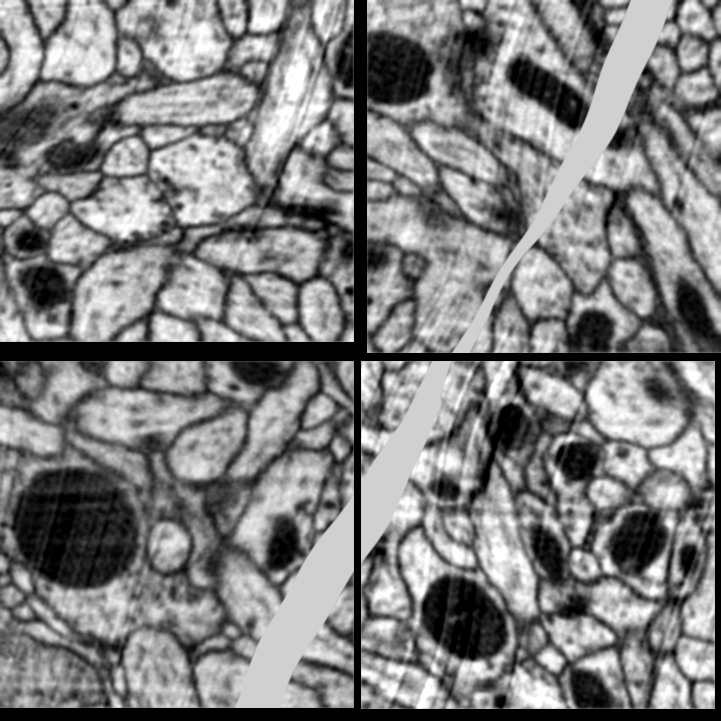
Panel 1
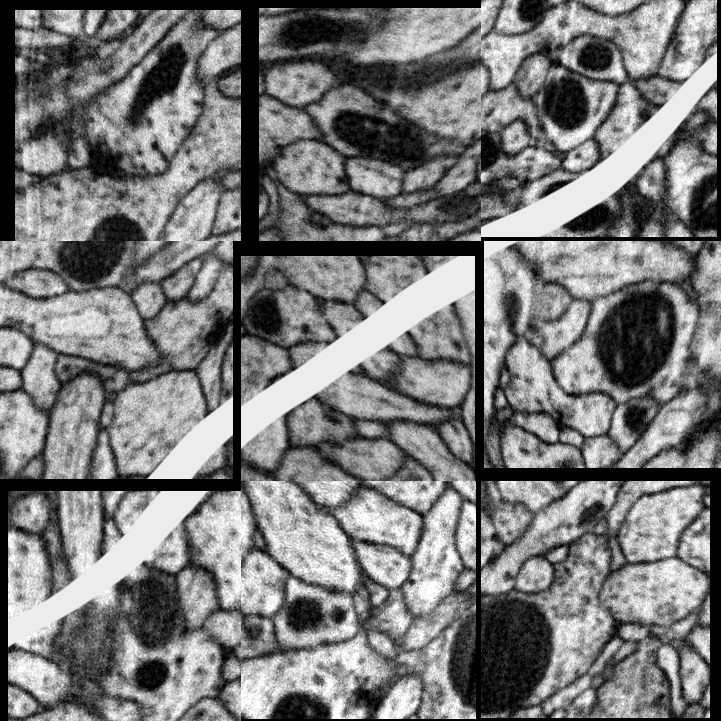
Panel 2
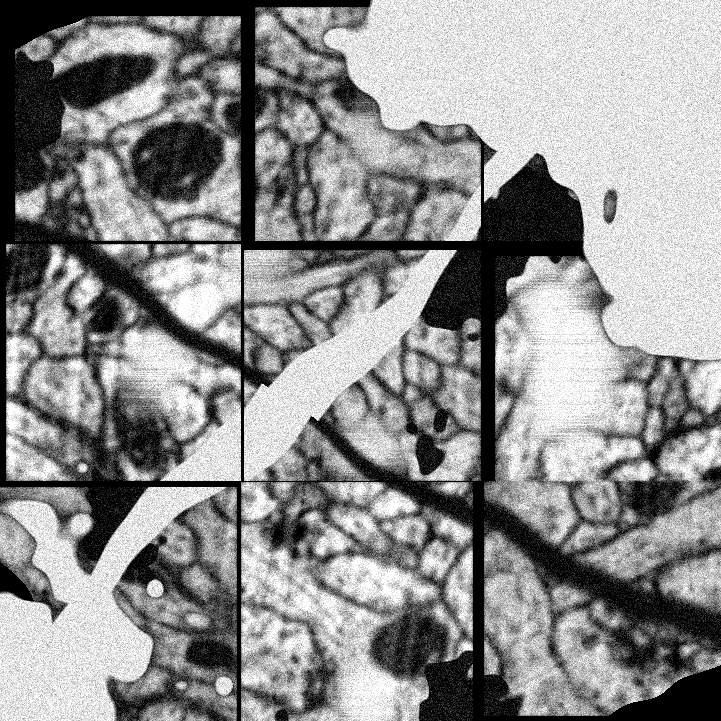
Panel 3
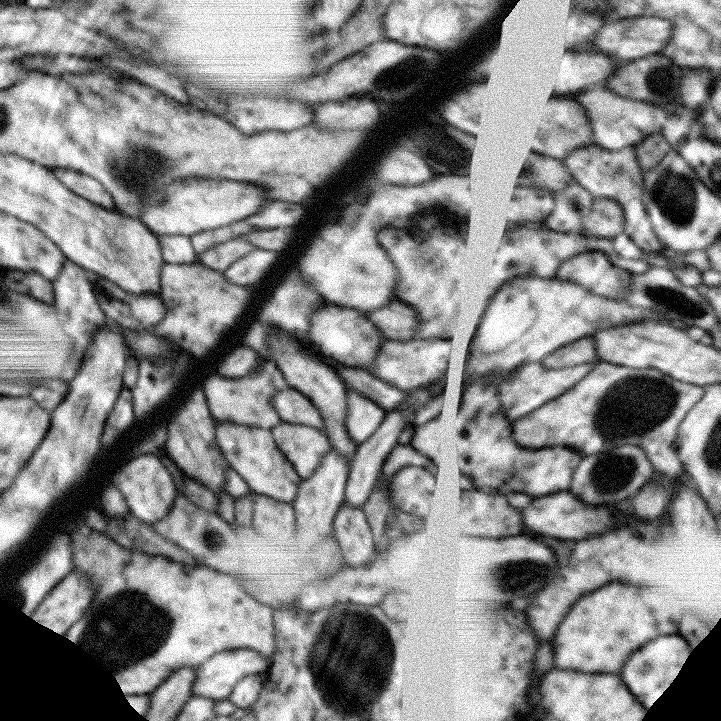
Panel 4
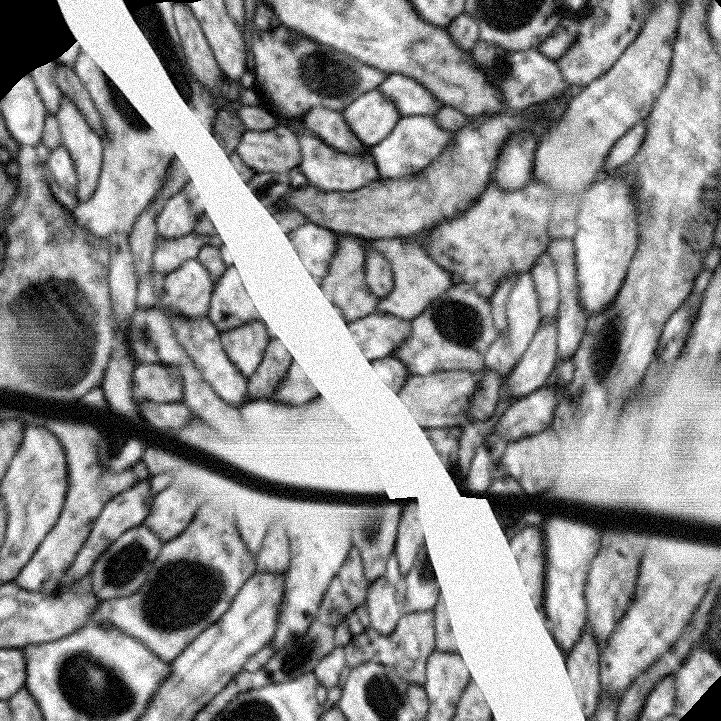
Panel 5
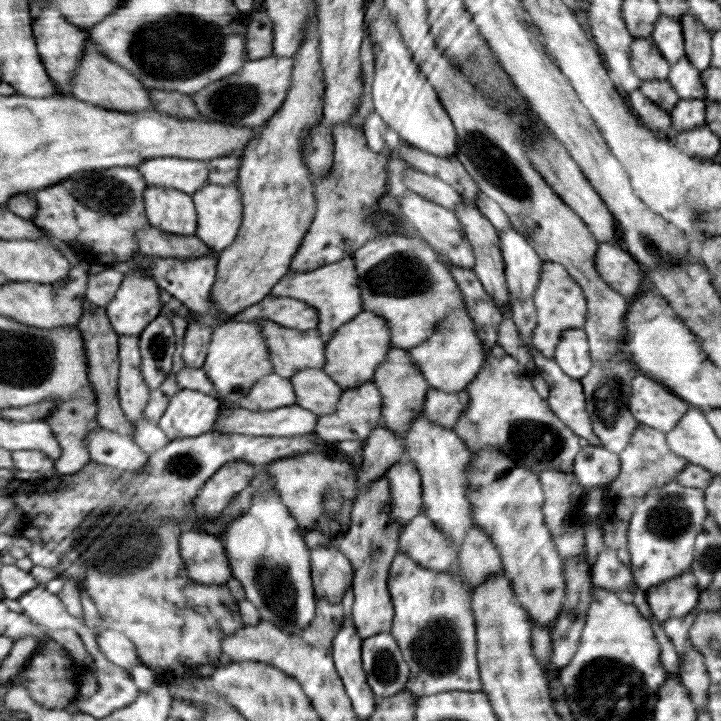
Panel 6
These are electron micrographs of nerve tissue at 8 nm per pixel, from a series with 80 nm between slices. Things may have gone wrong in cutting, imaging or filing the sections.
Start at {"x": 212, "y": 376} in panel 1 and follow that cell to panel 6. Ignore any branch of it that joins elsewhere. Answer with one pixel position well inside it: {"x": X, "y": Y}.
{"x": 272, "y": 392}

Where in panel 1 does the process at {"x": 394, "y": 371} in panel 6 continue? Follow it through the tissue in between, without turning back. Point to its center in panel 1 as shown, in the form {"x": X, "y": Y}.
{"x": 396, "y": 335}

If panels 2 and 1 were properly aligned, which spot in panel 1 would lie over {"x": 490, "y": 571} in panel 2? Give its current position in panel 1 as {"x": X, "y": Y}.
{"x": 170, "y": 490}

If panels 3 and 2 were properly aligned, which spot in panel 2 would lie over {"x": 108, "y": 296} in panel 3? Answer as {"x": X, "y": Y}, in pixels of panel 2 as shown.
{"x": 496, "y": 158}

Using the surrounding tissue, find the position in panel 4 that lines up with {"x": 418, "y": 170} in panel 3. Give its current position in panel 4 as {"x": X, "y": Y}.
{"x": 391, "y": 561}

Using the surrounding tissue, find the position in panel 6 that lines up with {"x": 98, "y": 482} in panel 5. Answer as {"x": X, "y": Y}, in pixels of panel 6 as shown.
{"x": 309, "y": 653}

